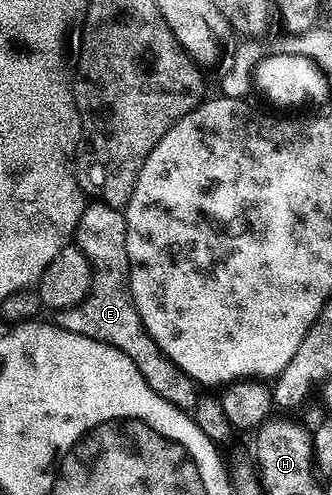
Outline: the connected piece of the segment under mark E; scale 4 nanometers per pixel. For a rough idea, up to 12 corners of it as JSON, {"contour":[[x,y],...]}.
{"contour":[[84,204],[73,244],[92,267],[54,324],[117,347],[145,383],[194,410],[194,382],[145,331],[131,297],[127,218]]}

